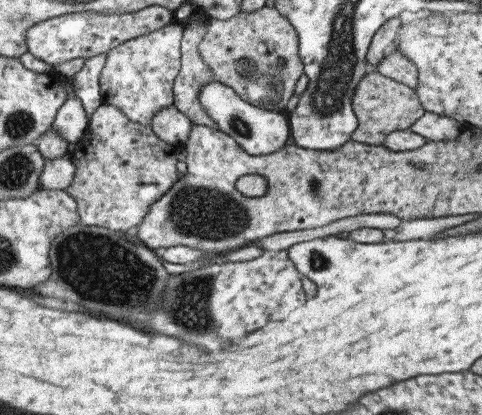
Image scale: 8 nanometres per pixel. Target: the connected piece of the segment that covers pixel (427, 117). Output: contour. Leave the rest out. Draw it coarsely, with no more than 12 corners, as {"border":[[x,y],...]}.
{"border":[[424,111],[409,130],[426,141],[460,135],[459,122]]}

